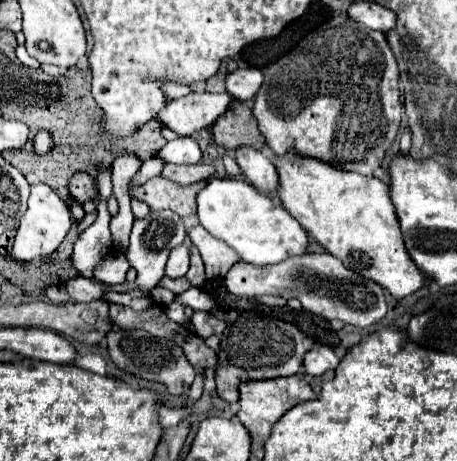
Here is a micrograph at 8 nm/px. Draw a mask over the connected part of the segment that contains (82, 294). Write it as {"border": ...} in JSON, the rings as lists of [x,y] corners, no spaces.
{"border":[[[78,276],[66,284],[66,292],[74,302],[90,302],[90,300],[100,300],[106,292],[106,286],[96,278]]]}

